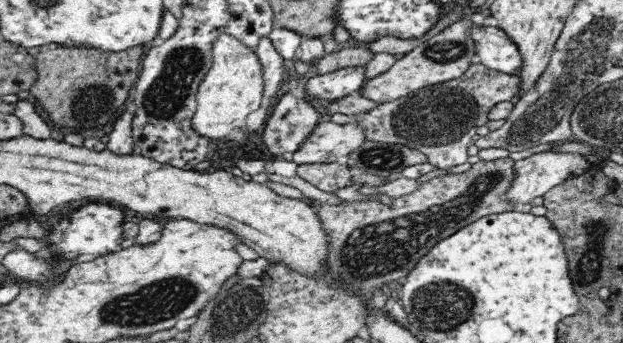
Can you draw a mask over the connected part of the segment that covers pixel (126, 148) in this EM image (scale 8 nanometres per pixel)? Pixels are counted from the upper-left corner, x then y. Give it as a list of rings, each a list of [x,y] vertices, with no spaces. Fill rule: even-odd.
[[[128,101],[126,111],[119,115],[116,121],[110,124],[105,131],[109,135],[109,141],[105,144],[105,147],[110,152],[118,155],[133,154],[132,117],[134,117],[135,111],[134,102]]]

